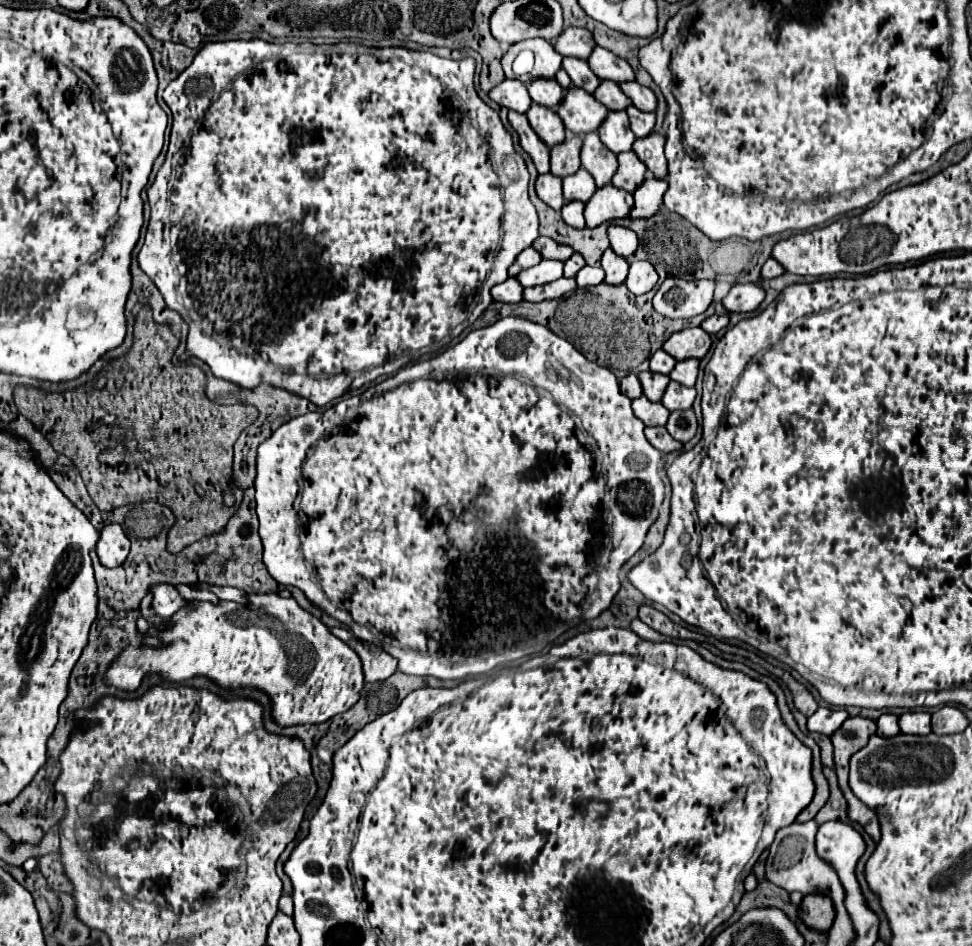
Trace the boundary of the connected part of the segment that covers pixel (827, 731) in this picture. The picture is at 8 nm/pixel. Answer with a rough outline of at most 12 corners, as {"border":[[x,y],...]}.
{"border":[[820,707],[808,729],[832,735],[848,719],[844,709]]}

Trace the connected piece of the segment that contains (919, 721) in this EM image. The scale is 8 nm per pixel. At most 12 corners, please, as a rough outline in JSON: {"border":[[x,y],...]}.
{"border":[[904,713],[900,717],[902,733],[928,735],[930,713]]}

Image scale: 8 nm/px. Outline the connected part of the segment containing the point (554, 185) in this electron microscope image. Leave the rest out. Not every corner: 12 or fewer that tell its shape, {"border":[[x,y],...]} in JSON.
{"border":[[538,175],[536,193],[548,207],[560,211],[566,203],[562,179]]}

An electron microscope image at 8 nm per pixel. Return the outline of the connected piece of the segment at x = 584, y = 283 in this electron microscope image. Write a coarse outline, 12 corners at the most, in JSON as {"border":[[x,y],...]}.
{"border":[[584,267],[576,275],[578,287],[604,281],[602,267]]}

